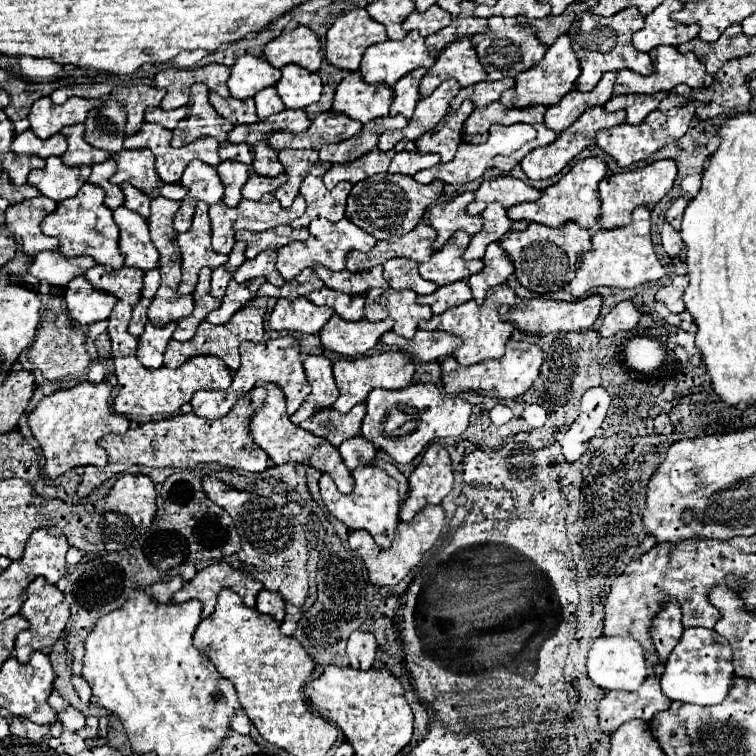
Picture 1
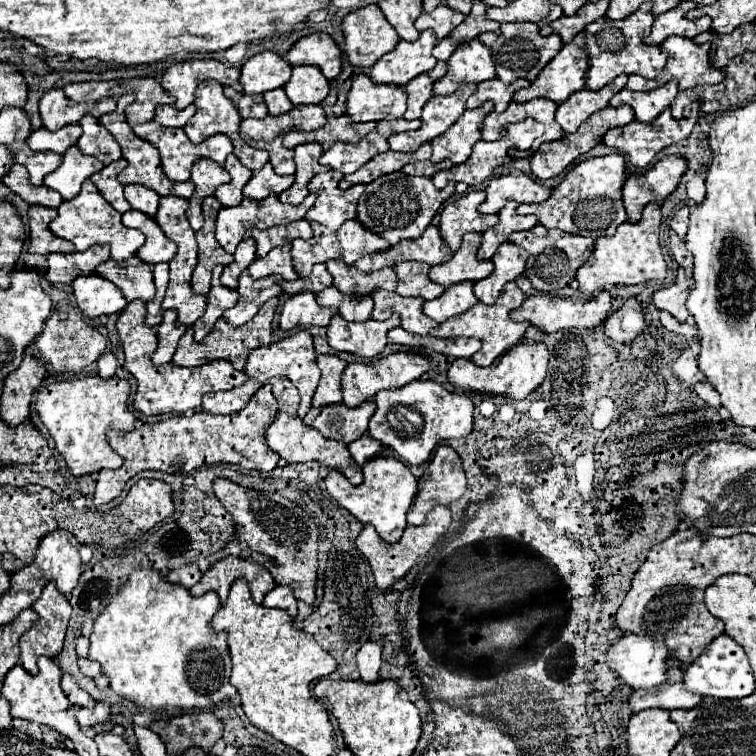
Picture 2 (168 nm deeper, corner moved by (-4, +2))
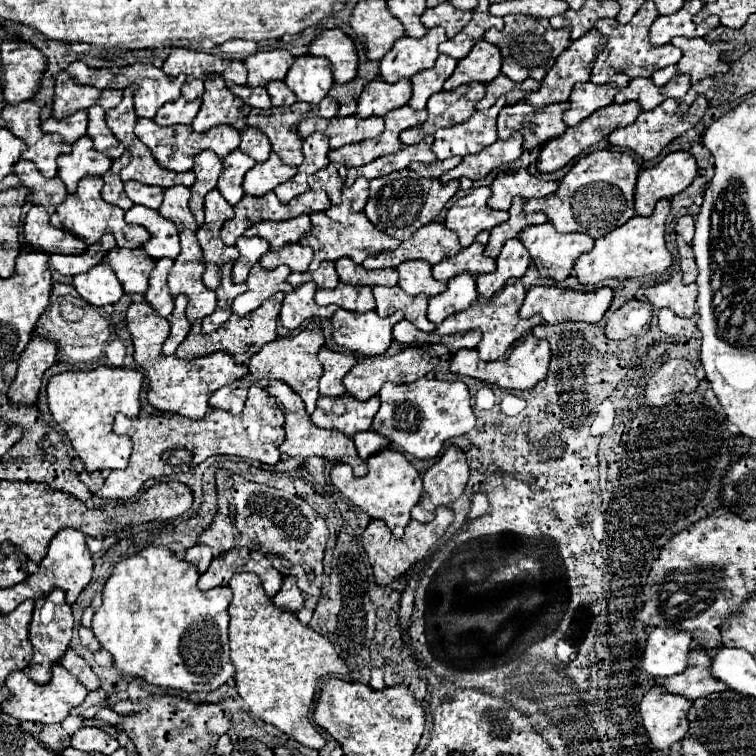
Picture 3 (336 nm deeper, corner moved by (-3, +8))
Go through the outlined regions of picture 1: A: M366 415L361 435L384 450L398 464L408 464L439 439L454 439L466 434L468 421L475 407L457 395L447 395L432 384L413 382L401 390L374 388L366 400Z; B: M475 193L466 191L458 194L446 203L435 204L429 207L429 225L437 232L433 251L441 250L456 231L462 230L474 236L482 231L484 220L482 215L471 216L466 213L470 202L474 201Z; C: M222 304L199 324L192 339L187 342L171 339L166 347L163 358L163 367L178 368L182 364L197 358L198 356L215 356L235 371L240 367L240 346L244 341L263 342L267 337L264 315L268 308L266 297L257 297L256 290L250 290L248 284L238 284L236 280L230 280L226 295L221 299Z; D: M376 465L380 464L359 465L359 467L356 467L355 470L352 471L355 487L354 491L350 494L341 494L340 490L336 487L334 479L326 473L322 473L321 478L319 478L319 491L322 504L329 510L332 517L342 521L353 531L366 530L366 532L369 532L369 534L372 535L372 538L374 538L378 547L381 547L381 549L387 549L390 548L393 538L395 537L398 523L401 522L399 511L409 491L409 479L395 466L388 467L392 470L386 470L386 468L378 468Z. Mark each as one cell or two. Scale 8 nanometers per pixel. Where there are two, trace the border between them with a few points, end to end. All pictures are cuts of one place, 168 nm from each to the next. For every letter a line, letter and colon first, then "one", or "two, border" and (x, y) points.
A: one
B: one
C: two, border (257, 297), (248, 302), (226, 323), (215, 324), (204, 319)
D: one

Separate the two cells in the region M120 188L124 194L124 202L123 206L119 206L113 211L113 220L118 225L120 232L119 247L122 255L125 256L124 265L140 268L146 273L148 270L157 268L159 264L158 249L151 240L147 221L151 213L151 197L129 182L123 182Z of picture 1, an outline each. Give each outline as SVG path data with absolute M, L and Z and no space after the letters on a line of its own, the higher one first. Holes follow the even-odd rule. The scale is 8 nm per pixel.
M123 182L120 188L124 194L124 207L133 212L138 212L144 219L148 219L151 213L151 197L129 182Z
M123 205L113 211L113 220L120 232L119 247L125 256L124 265L140 268L144 273L157 268L159 253L151 240L147 219Z

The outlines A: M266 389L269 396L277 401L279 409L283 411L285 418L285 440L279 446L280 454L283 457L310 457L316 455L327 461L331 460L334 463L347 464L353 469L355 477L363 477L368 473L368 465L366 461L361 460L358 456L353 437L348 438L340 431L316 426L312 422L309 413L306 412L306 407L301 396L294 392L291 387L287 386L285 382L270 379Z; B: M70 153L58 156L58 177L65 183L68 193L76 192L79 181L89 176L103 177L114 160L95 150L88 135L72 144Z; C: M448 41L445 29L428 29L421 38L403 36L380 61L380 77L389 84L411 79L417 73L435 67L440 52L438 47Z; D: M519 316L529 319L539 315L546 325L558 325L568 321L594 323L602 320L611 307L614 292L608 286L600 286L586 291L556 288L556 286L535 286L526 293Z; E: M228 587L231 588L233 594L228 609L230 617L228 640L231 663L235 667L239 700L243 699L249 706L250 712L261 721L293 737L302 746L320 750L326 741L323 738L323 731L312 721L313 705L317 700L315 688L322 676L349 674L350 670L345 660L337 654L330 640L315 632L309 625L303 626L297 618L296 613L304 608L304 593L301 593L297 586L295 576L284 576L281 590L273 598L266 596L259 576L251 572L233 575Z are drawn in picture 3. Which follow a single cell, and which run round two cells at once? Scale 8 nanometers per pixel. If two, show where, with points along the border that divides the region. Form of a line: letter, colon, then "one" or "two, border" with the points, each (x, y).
A: one
B: one
C: one
D: one
E: two, border (272, 598), (271, 601), (276, 607), (295, 613)

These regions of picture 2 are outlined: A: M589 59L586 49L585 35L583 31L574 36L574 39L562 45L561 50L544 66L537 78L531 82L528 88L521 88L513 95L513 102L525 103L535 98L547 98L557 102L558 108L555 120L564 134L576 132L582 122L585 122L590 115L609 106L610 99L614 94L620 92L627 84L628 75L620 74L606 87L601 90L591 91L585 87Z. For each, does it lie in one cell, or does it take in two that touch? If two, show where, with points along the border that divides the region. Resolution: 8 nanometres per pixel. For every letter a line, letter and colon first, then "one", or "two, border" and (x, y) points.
A: two, border (584, 88), (578, 89), (557, 104)

